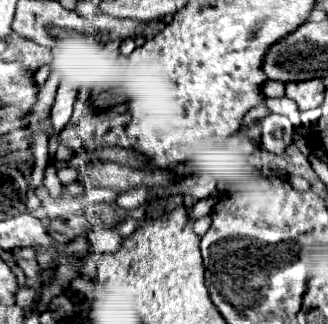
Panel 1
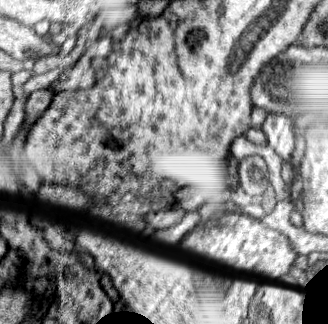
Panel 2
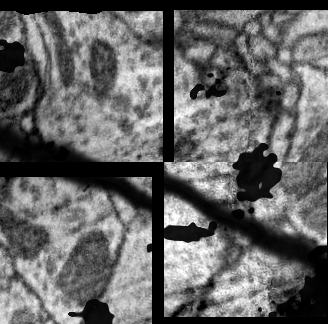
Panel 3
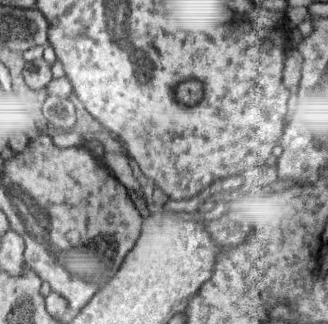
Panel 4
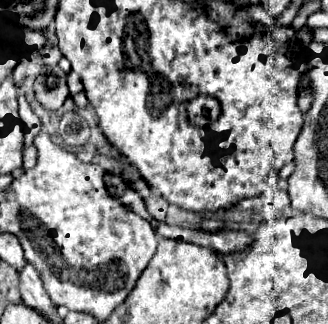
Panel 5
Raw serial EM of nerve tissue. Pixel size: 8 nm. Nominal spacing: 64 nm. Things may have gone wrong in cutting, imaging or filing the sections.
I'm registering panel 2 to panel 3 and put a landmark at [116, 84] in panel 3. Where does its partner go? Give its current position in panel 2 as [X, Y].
[180, 64]

